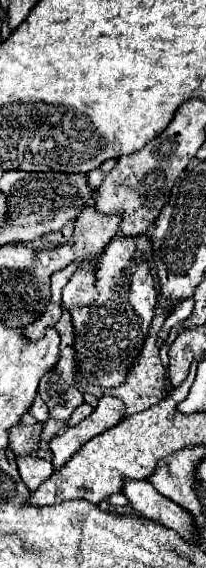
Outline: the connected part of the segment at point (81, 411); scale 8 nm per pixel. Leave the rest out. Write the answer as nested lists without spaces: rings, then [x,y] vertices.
[[[81,404],[81,406],[77,406],[75,408],[75,412],[71,414],[71,418],[69,418],[69,422],[67,422],[67,426],[75,426],[75,424],[79,424],[81,420],[85,420],[89,414],[93,412],[93,406],[91,404]]]

